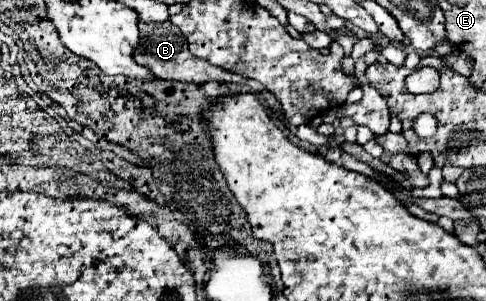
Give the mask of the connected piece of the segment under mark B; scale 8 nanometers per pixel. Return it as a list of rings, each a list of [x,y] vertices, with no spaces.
[[[141,22],[139,30],[141,30],[141,40],[139,40],[139,48],[135,50],[135,60],[141,66],[147,66],[157,78],[191,82],[191,84],[209,82],[207,64],[189,52],[187,40],[183,38],[183,34],[179,32],[177,26],[173,26],[171,22],[163,22],[163,24],[143,24]]]

